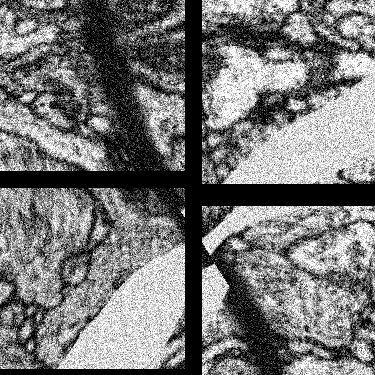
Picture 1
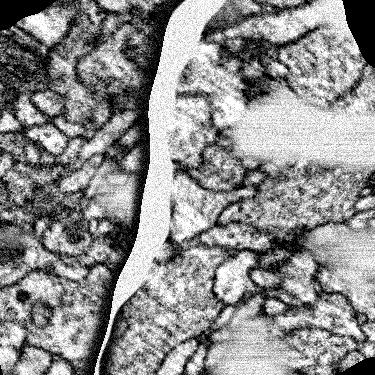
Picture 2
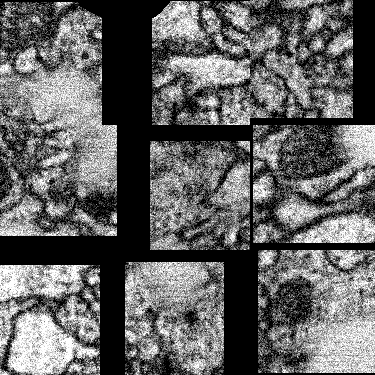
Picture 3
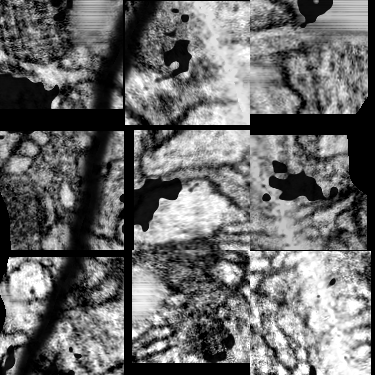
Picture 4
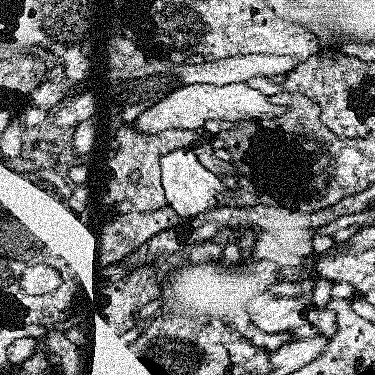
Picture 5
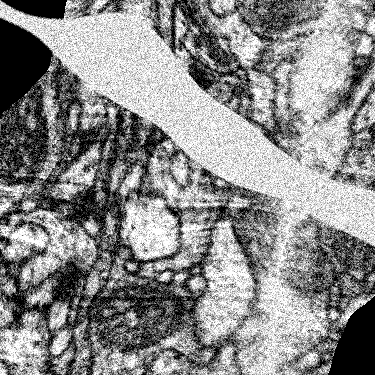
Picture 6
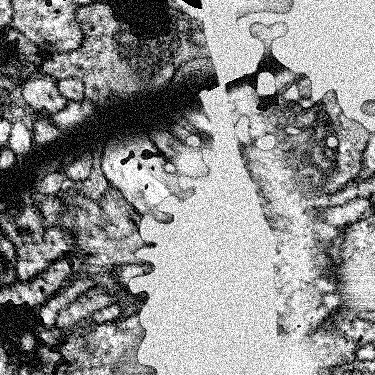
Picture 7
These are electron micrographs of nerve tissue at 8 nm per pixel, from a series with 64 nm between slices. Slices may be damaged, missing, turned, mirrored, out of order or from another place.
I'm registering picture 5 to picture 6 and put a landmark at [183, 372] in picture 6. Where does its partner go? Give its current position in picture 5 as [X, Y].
[335, 105]

